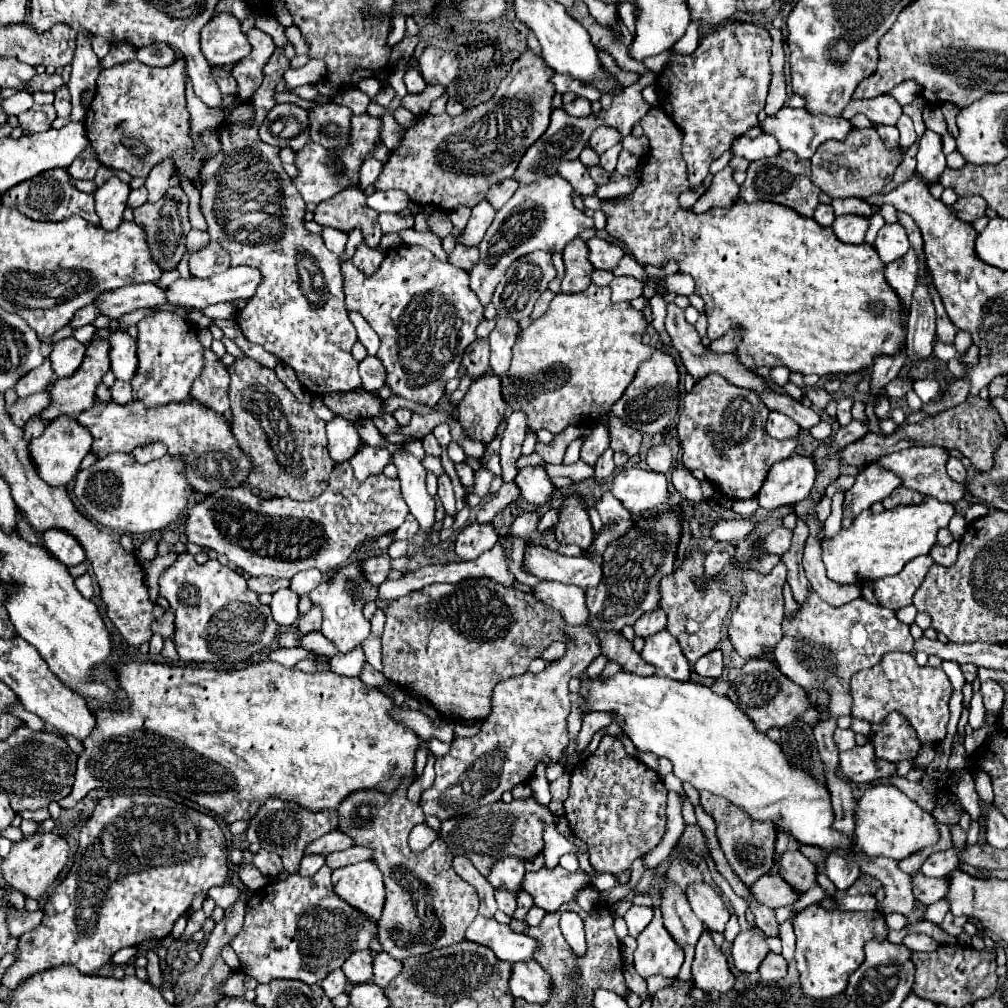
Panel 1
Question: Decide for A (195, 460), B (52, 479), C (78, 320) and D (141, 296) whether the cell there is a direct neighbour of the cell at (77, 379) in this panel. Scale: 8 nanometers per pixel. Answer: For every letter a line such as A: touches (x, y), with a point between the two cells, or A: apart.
A: touches (88, 408)
B: touches (60, 416)
C: apart
D: apart

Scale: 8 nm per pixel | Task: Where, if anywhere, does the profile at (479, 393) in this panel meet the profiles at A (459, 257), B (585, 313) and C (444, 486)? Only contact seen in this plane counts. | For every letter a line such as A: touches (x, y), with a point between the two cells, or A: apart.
A: apart
B: touches (502, 394)
C: apart

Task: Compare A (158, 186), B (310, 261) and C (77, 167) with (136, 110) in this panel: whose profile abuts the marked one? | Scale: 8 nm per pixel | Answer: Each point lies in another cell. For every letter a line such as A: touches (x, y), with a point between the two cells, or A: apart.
A: touches (159, 163)
B: touches (214, 154)
C: touches (95, 153)

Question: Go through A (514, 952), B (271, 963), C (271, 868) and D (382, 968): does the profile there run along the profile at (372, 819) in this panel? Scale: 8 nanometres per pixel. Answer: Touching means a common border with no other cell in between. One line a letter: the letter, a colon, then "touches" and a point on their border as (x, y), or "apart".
A: touches (469, 925)
B: touches (376, 929)
C: apart
D: touches (391, 956)

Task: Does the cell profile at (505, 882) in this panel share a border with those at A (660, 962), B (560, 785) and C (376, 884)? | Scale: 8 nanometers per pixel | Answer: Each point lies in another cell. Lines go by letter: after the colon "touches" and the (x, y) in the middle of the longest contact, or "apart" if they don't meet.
A: apart
B: apart
C: apart

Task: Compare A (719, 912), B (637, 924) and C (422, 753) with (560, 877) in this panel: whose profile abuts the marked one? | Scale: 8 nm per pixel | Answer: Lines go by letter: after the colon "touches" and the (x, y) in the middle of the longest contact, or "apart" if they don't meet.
A: apart
B: apart
C: apart

